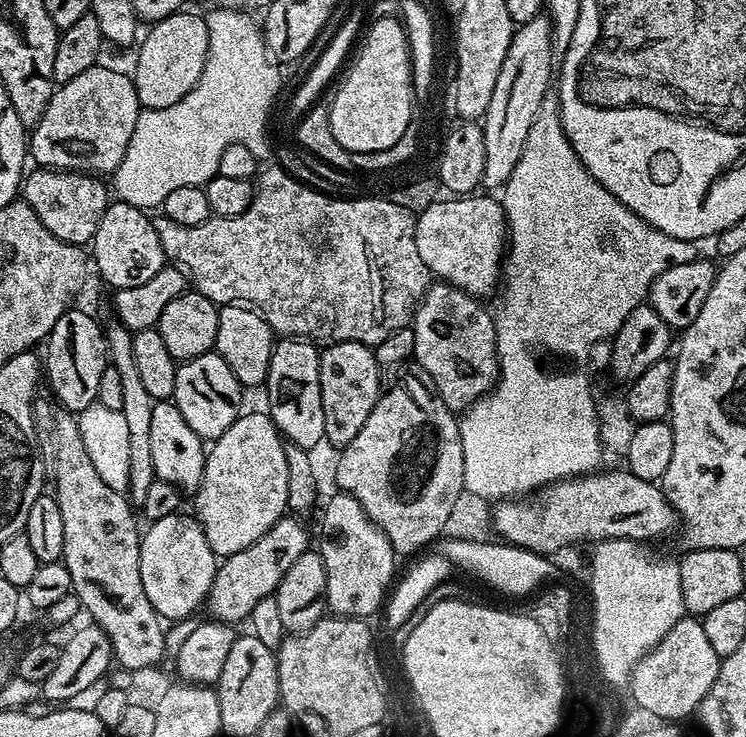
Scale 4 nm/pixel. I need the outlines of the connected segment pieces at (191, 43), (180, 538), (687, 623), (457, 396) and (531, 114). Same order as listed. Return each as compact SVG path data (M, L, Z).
M188 11L172 12L166 18L155 21L149 27L152 29L145 36L143 33L142 39L139 41L138 49L140 48L140 53L136 56L134 79L141 109L174 106L174 102L178 102L182 98L186 98L186 94L190 94L190 90L196 85L202 70L206 66L206 58L208 57L208 21L203 15L199 16L196 12Z
M183 511L170 514L166 518L151 521L143 529L140 538L140 565L142 566L142 590L146 590L146 598L150 598L150 606L154 606L157 616L168 620L184 620L196 607L203 605L208 591L214 582L218 557L213 552L210 542L206 542L206 534L195 515L184 516Z
M696 618L682 619L642 658L643 664L640 664L639 671L636 672L636 699L656 713L683 721L699 709L702 698L706 698L710 686L714 686L714 678L718 678L721 659L721 656L714 654L710 647L703 623Z
M432 282L417 306L410 325L414 334L412 356L420 363L419 371L432 381L436 393L454 414L463 413L474 401L491 392L500 378L500 363L496 357L496 322L493 313L487 312L480 304L483 303L477 297L461 288L443 282Z
M547 15L535 16L530 22L519 25L512 33L510 50L506 50L502 70L498 70L498 82L494 82L494 94L490 94L490 106L486 106L482 117L486 142L486 166L482 181L485 189L503 189L510 174L514 174L514 166L518 166L518 158L522 158L530 126L550 96L548 83L554 80L552 48L552 21Z

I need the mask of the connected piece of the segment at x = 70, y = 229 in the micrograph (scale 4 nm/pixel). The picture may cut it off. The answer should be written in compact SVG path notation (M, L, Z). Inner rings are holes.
M37 167L35 171L29 171L22 181L24 203L34 210L34 214L38 214L38 218L42 218L42 226L46 226L54 238L87 245L94 238L98 222L102 222L102 214L110 203L110 192L105 181L103 184L99 175L86 172L65 172L42 167Z

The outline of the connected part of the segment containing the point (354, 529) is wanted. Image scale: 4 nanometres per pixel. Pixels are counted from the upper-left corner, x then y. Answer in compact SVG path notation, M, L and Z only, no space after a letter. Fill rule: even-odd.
M333 491L320 516L318 551L326 562L327 611L345 618L372 618L385 607L386 597L397 579L398 554L384 531L362 510L358 498Z

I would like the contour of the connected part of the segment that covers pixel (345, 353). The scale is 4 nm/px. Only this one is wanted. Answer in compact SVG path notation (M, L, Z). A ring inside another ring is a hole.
M338 342L327 345L320 354L320 381L322 382L322 414L326 414L325 441L333 444L336 450L342 450L358 430L366 426L370 410L378 403L382 395L380 388L382 373L376 353L367 344L358 342Z

